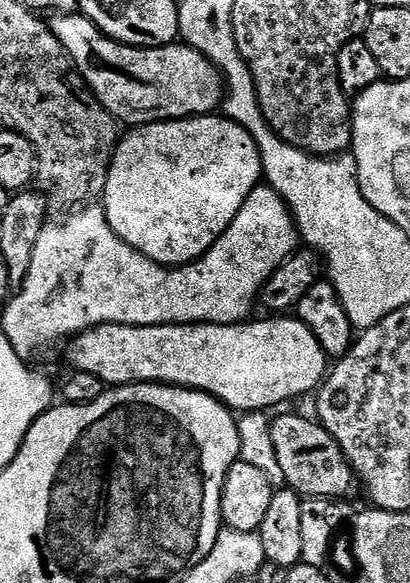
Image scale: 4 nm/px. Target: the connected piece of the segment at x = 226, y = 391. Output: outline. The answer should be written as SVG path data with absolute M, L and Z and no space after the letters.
M265 316L262 322L253 322L246 320L238 322L236 326L211 326L208 324L186 324L183 326L124 326L123 324L103 324L90 330L84 330L82 334L76 335L68 343L69 362L73 365L74 371L82 370L91 372L91 376L99 376L99 380L105 382L106 387L129 386L132 382L160 382L162 386L184 386L187 390L201 390L204 394L210 394L211 397L217 398L224 402L230 410L234 412L248 411L268 411L268 406L277 406L280 402L289 402L292 398L301 398L304 394L312 395L320 387L323 379L327 374L327 356L315 340L315 336L309 327L305 326L293 316Z

